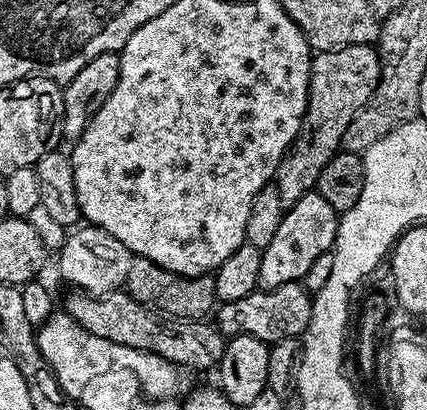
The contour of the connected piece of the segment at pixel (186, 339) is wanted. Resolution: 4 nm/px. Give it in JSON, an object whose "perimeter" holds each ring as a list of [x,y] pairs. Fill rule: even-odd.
{"perimeter":[[[78,290],[68,293],[61,304],[62,311],[70,314],[82,328],[89,330],[89,334],[97,334],[97,338],[109,338],[109,342],[117,342],[121,346],[152,352],[184,370],[196,368],[203,372],[206,368],[214,369],[221,362],[225,337],[214,323],[206,319],[186,320],[164,316],[155,308],[134,300],[126,290],[109,292],[106,296],[88,296]]]}

